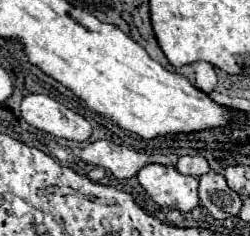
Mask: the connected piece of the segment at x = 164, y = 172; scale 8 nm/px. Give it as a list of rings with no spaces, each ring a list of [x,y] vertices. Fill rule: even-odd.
[[[146,165],[138,171],[142,189],[160,207],[188,213],[198,207],[198,179],[182,175],[176,167]]]

